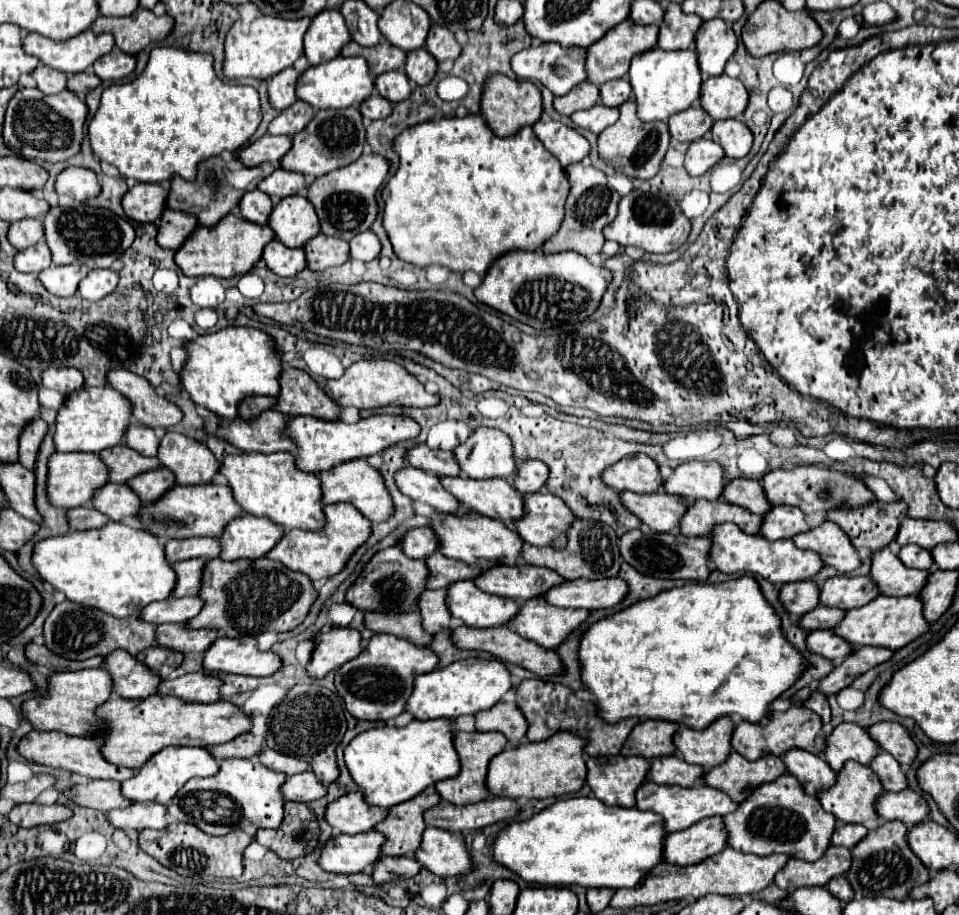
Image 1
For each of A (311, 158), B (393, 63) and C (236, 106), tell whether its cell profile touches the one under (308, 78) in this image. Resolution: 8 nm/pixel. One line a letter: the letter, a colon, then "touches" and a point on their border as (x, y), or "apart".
A: touches (337, 108)
B: touches (362, 59)
C: apart

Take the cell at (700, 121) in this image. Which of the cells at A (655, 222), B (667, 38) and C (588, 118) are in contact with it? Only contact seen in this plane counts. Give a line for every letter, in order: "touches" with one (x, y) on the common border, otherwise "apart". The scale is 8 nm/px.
A: apart
B: apart
C: apart

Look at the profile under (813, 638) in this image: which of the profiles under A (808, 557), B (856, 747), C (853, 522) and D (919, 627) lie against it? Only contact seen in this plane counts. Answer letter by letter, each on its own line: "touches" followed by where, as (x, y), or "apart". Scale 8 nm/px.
A: apart
B: apart
C: apart
D: touches (842, 637)

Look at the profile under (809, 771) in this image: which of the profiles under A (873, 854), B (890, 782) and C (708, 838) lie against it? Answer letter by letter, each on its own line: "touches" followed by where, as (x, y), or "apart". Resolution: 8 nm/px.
A: apart
B: apart
C: apart

